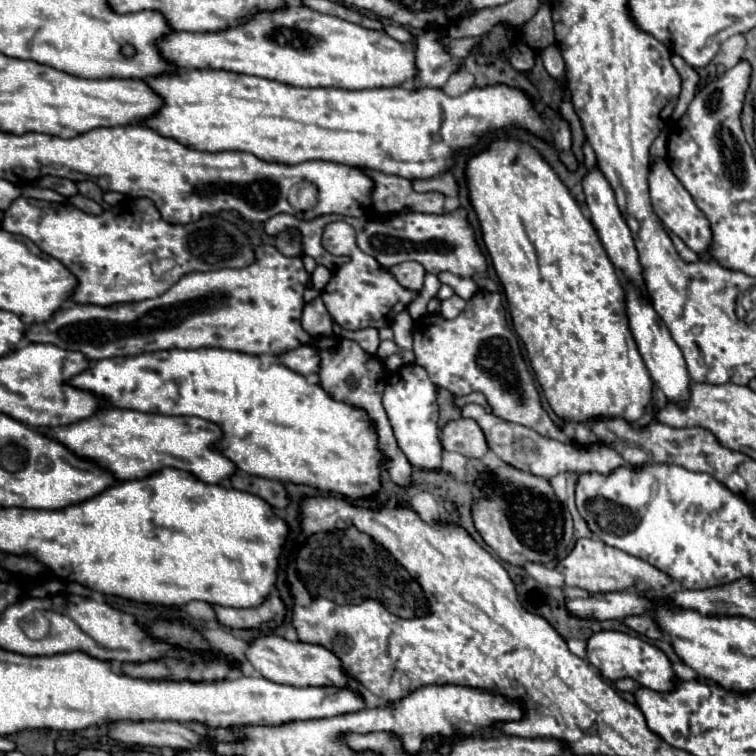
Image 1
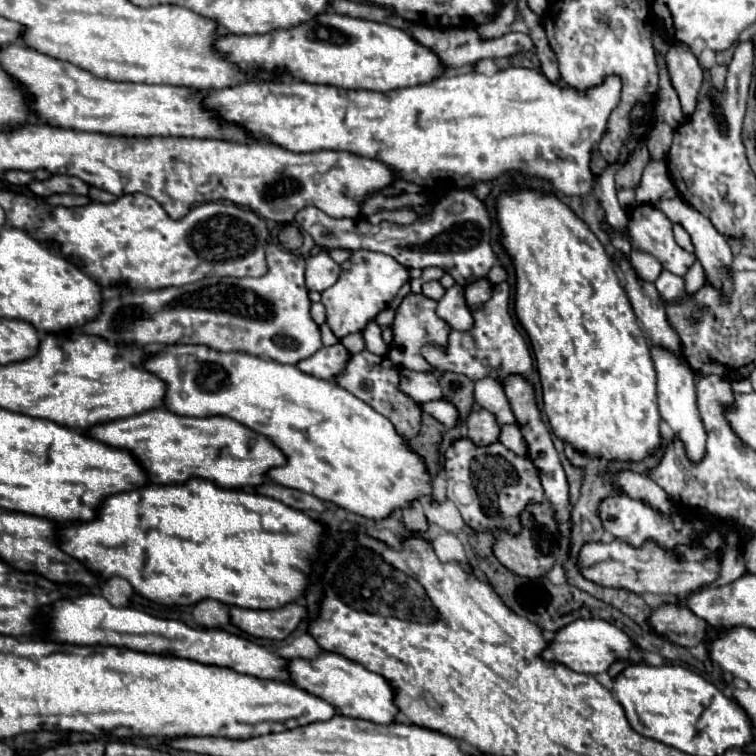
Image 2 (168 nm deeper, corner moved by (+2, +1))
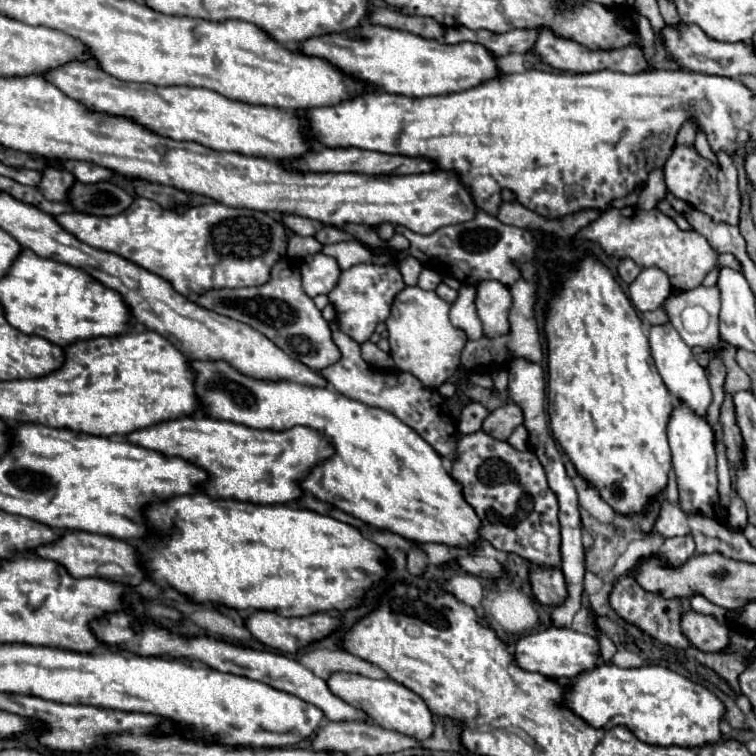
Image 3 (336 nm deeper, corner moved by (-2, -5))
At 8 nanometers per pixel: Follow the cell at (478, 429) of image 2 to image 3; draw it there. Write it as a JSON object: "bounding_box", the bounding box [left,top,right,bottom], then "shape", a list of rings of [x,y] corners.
{"bounding_box":[483,403,523,439],"shape":[[[507,403],[495,411],[483,421],[483,431],[491,433],[493,437],[499,439],[509,439],[513,429],[523,423],[523,411],[515,403]]]}

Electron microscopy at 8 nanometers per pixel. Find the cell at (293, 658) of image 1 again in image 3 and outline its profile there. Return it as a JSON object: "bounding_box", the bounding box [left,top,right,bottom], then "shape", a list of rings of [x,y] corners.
{"bounding_box":[327,671,435,741],"shape":[[[337,671],[337,673],[333,673],[329,677],[327,685],[337,697],[347,701],[349,705],[355,705],[357,709],[363,709],[367,713],[367,717],[371,717],[371,721],[375,721],[383,729],[397,731],[397,733],[413,737],[417,741],[429,739],[433,735],[433,731],[435,731],[433,713],[429,711],[427,703],[417,693],[413,693],[411,689],[407,689],[405,685],[401,685],[397,681],[369,679],[369,677],[363,677],[363,675]]]}

